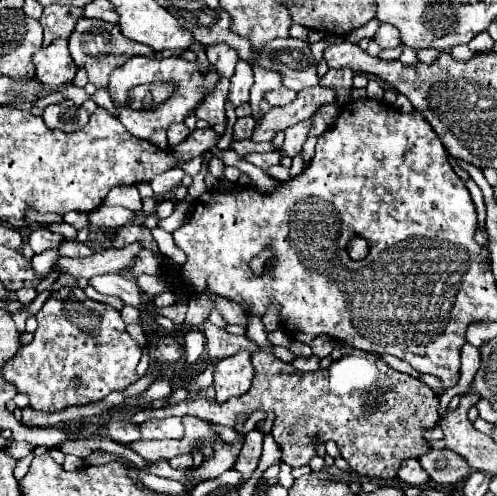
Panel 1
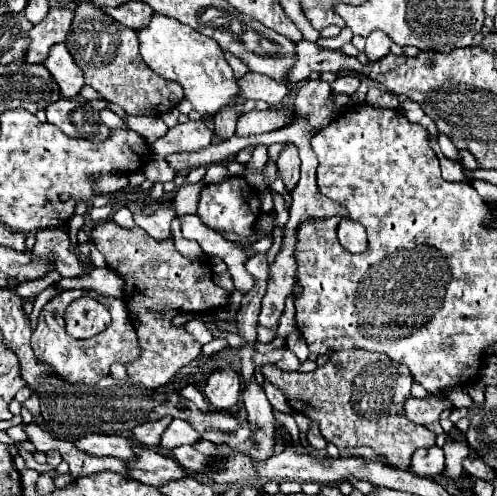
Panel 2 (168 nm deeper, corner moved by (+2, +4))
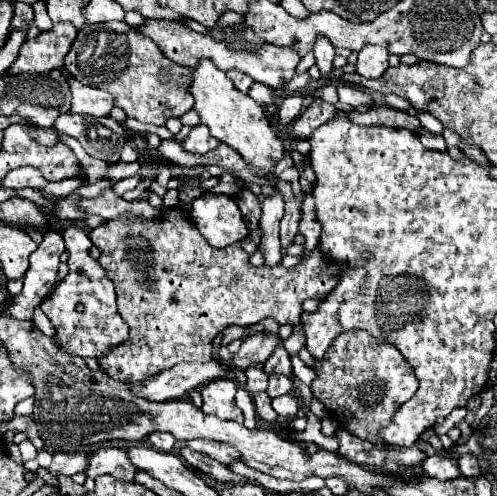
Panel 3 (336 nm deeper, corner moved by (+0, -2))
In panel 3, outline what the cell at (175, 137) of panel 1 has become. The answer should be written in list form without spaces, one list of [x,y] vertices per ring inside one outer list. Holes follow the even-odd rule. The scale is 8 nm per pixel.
[[[198,125],[190,131],[190,135],[182,141],[182,147],[186,151],[192,151],[192,153],[198,153],[198,155],[204,155],[208,151],[214,151],[220,143],[210,135],[208,127],[206,125]]]

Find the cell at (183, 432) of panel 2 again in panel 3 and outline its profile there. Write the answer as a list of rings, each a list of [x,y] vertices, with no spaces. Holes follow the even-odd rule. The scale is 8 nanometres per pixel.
[[[192,439],[192,441],[186,441],[186,445],[194,451],[204,451],[208,453],[212,459],[220,461],[222,465],[230,465],[232,461],[240,461],[240,455],[238,451],[234,451],[234,447],[228,447],[226,443],[218,443],[218,441],[212,441],[212,439]]]

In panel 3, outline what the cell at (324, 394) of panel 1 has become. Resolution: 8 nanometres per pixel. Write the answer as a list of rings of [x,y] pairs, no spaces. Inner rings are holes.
[[[346,331],[334,339],[330,351],[326,351],[326,359],[312,361],[312,369],[316,371],[312,393],[326,405],[326,411],[338,419],[336,439],[340,443],[340,453],[346,455],[346,459],[386,467],[392,473],[400,467],[412,467],[426,459],[416,445],[400,449],[386,445],[378,437],[378,429],[390,423],[394,411],[418,389],[412,367],[392,343],[378,341],[368,331]],[[344,413],[350,413],[352,419],[342,419]]]

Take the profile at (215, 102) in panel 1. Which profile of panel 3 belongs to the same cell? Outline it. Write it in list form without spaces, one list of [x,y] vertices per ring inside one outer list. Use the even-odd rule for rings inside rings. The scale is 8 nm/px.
[[[254,83],[254,87],[250,89],[250,97],[260,103],[260,105],[268,105],[268,103],[274,103],[274,105],[280,105],[280,97],[274,97],[274,89],[270,87],[264,87],[260,83]]]

